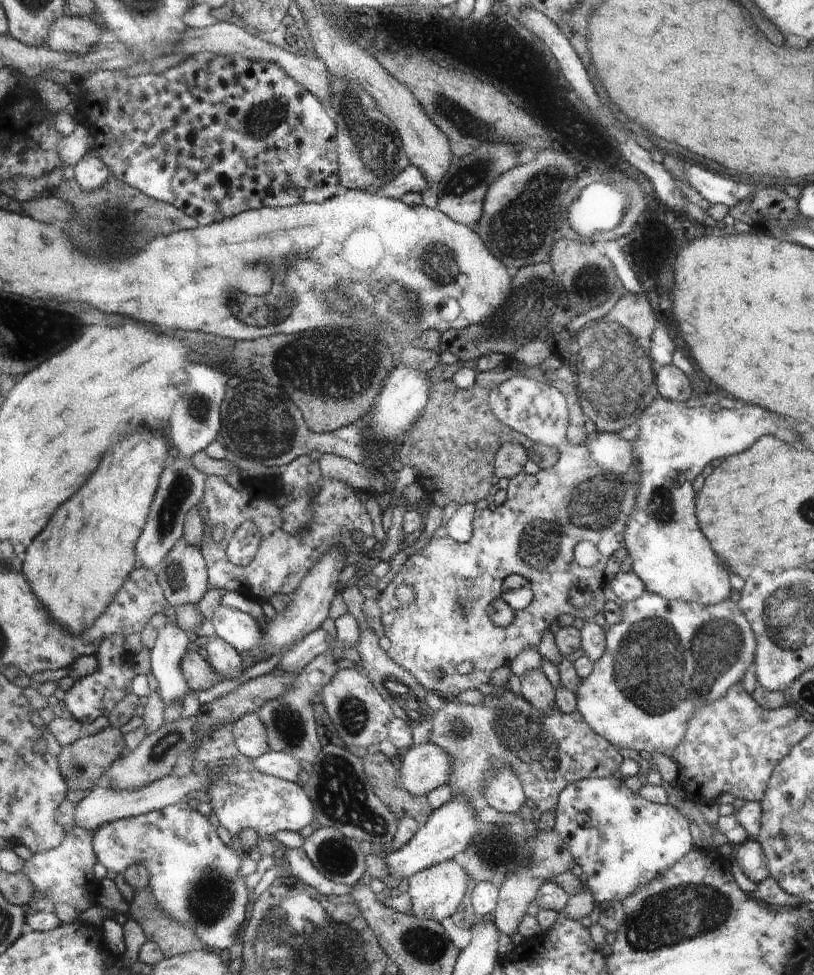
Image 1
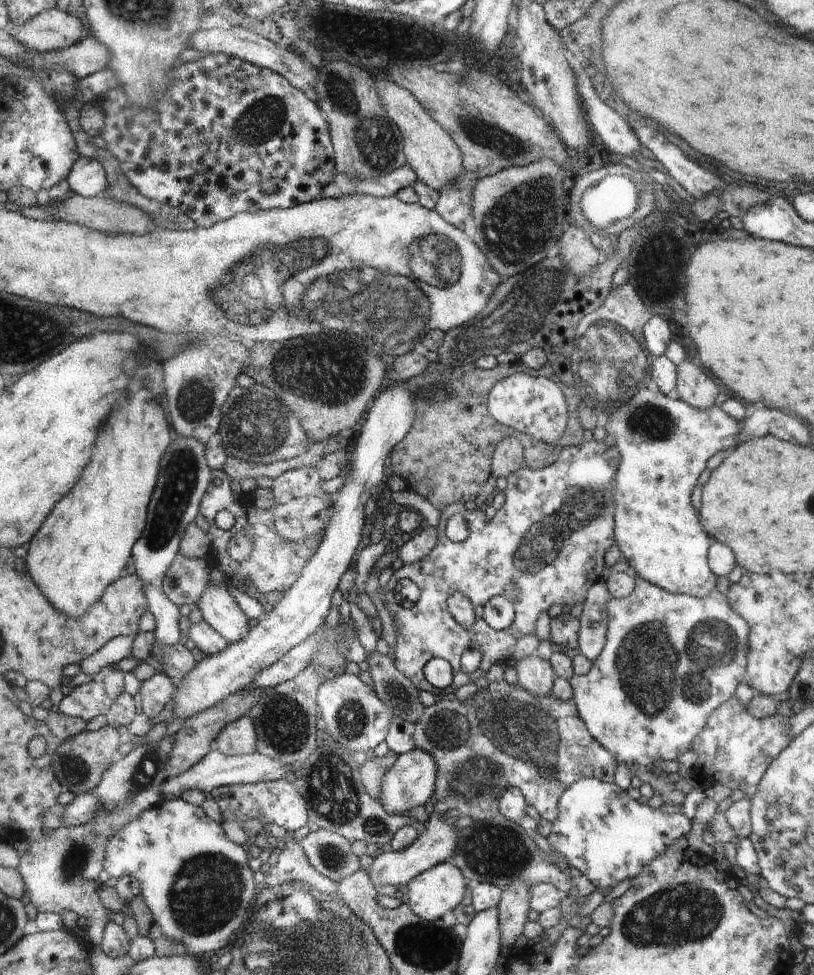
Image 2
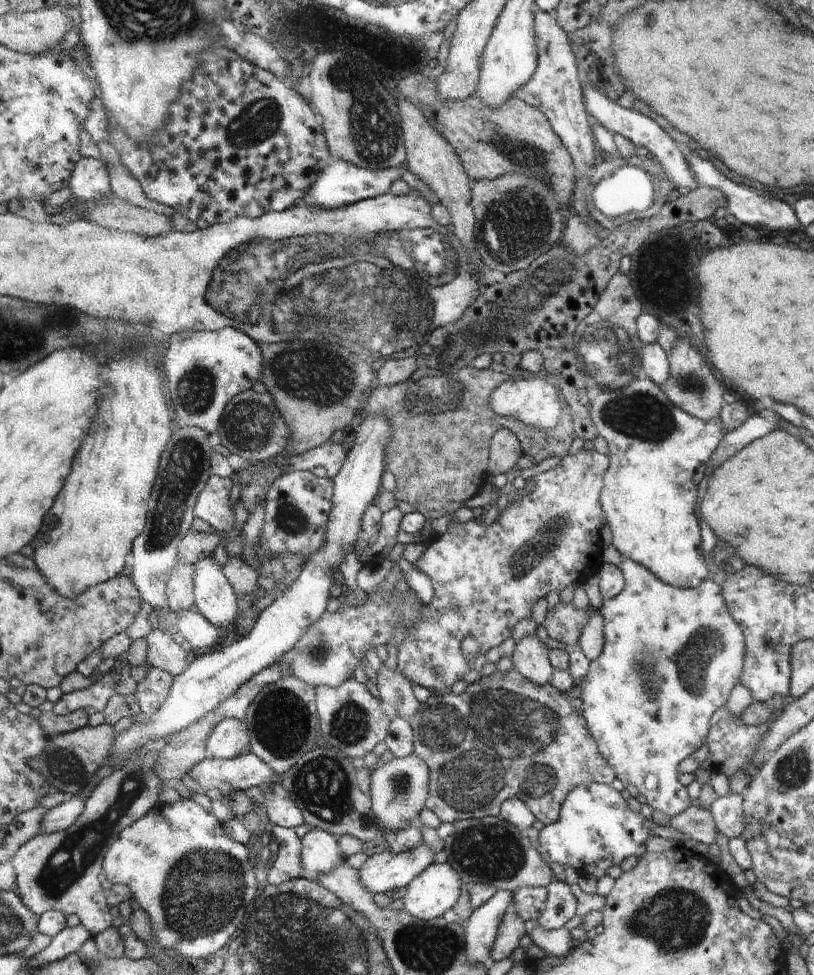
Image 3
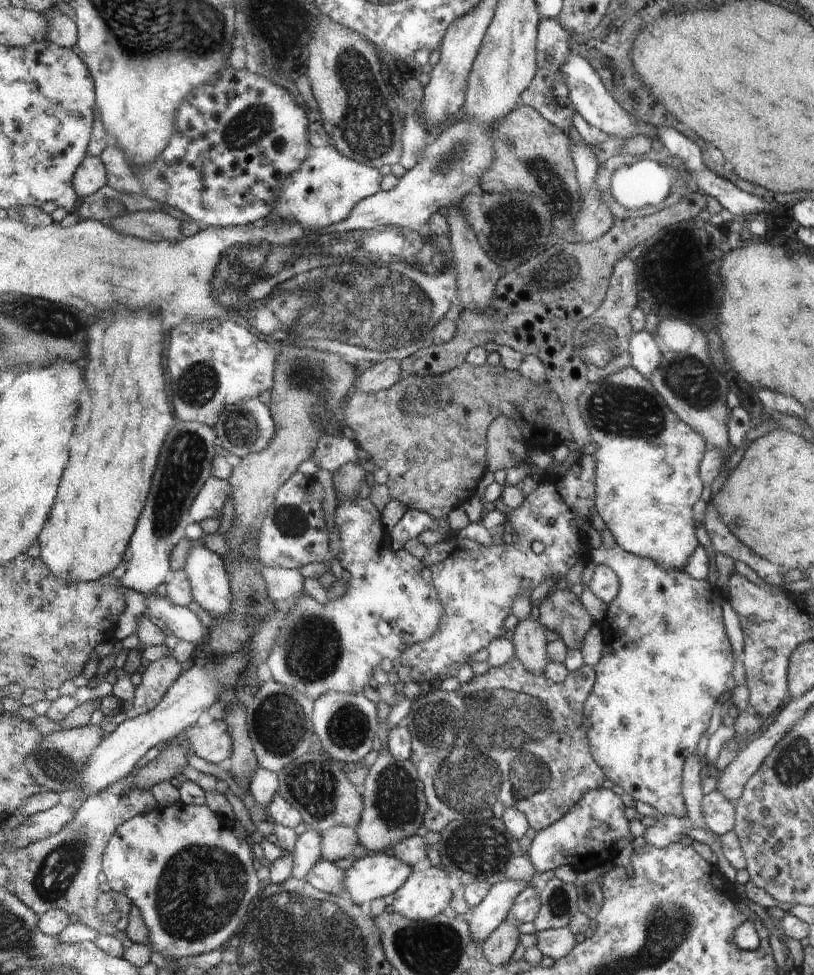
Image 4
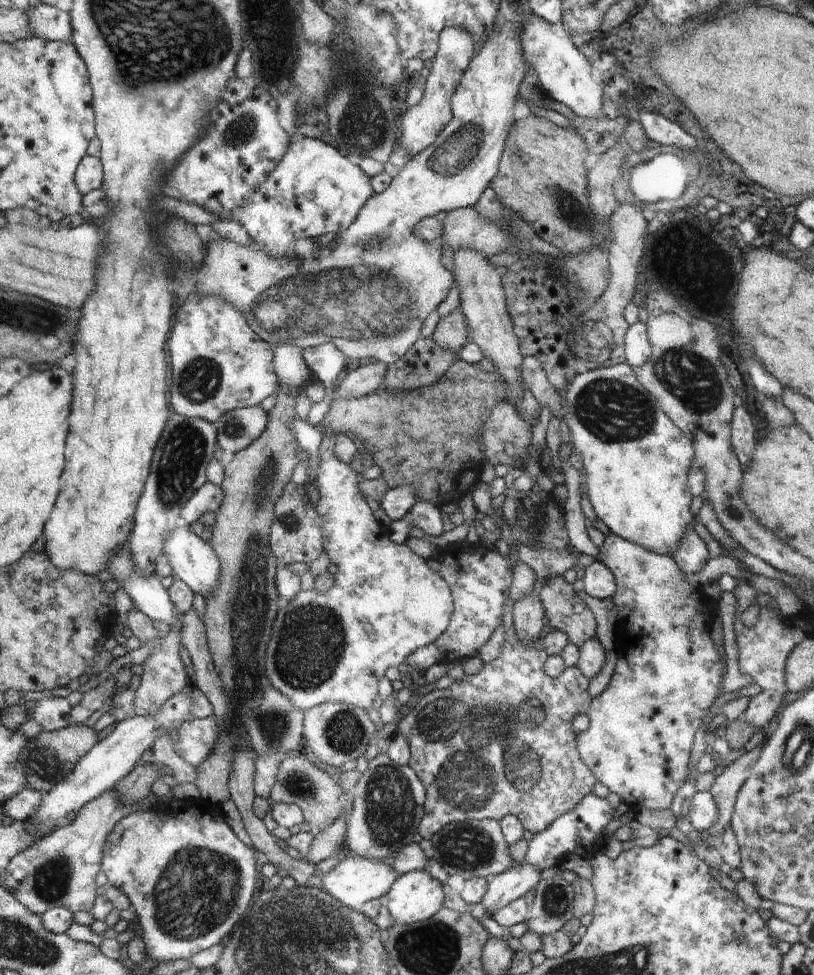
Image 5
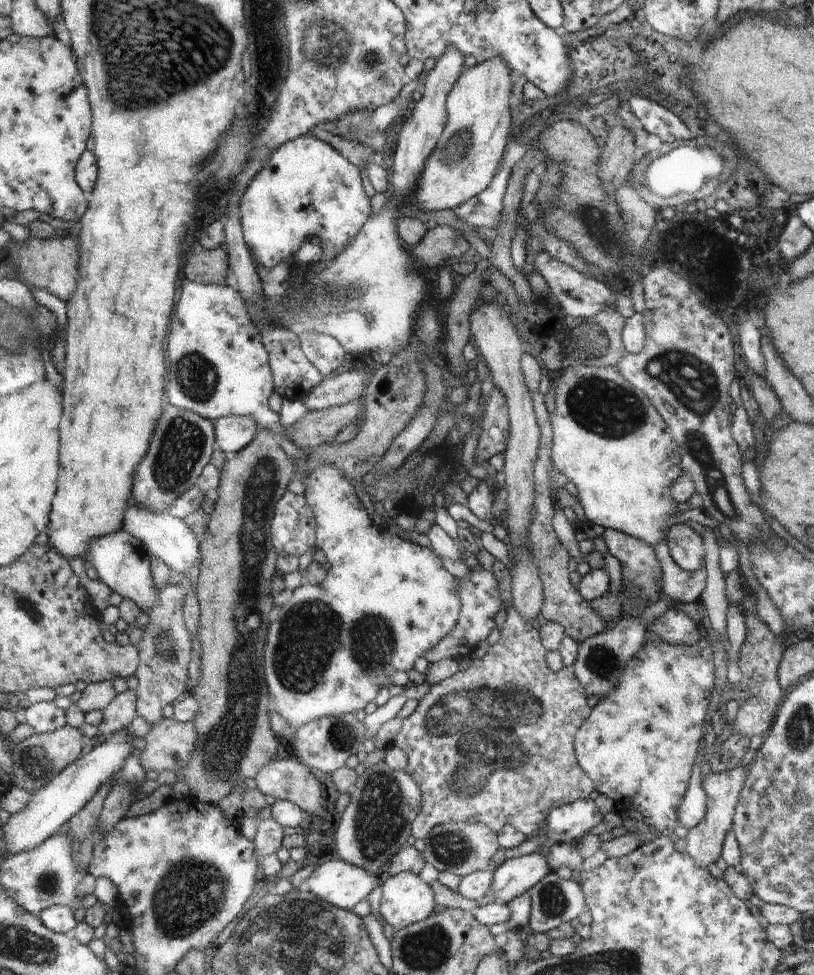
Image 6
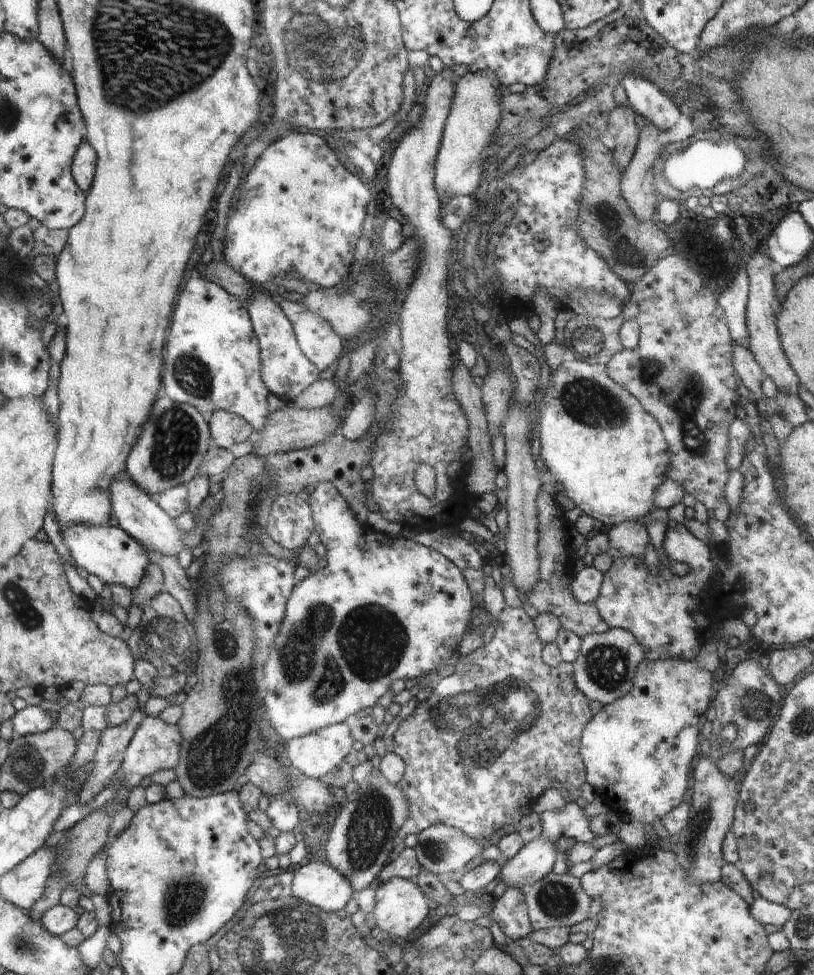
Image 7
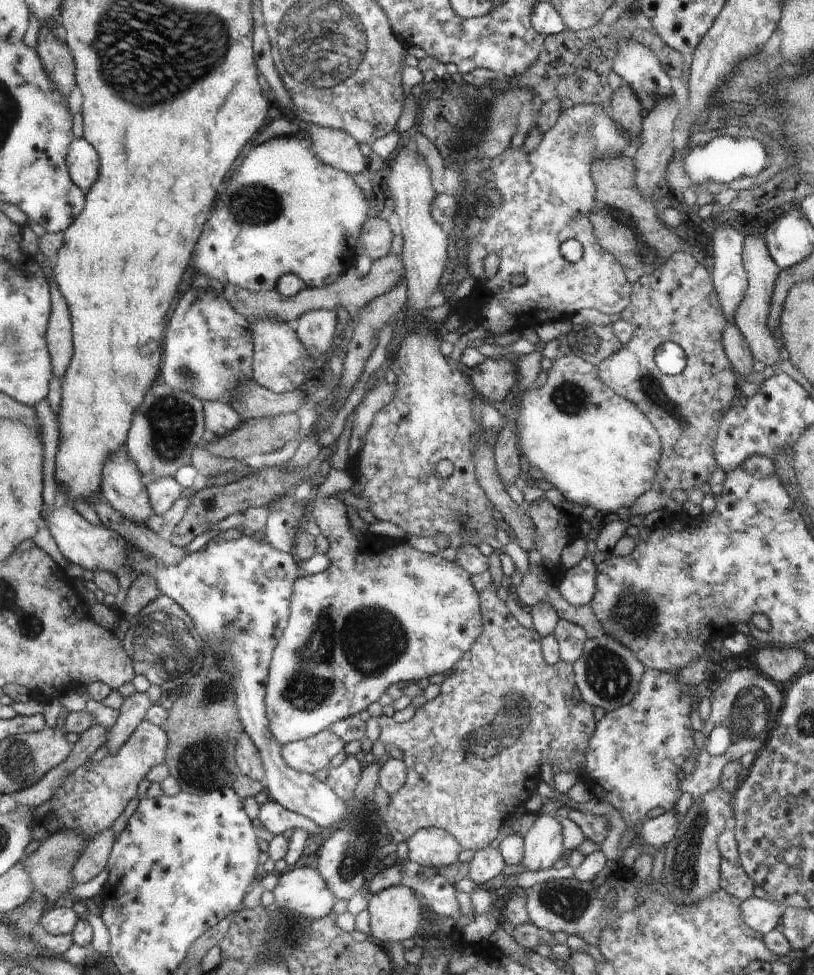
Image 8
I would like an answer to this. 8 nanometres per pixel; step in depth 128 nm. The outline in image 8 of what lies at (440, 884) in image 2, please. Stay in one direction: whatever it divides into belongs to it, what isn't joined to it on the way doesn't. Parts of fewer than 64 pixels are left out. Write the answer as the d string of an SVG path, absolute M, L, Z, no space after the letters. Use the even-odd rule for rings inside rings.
M403 884L390 886L373 895L368 895L368 912L372 936L379 942L402 942L412 938L420 924L420 906L410 887Z

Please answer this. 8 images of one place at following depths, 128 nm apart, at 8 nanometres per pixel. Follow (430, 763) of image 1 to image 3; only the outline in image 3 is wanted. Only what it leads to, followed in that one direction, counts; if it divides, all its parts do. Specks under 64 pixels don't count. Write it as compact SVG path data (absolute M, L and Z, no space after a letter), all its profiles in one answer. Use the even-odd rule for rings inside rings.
M412 753L405 757L394 757L370 774L368 795L371 799L372 812L380 822L380 828L394 832L412 826L421 829L419 814L429 798L430 772L427 767L424 760L420 760Z

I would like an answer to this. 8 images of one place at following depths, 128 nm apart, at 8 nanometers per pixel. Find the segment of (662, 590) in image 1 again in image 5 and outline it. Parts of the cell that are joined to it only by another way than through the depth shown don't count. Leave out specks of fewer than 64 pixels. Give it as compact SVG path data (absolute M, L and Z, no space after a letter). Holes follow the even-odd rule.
M626 362L578 373L563 396L562 421L572 436L571 452L580 454L581 477L596 518L624 540L650 552L673 557L684 538L686 524L692 520L689 472L697 460L697 449L690 436L666 416L657 397L638 380Z

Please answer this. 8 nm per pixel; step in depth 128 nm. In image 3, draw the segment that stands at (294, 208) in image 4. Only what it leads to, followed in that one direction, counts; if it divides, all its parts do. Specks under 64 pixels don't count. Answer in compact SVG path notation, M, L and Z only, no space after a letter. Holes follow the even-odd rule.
M331 160L326 168L320 170L318 178L312 182L312 186L306 192L301 204L312 206L312 208L320 208L320 210L336 210L336 208L342 208L346 204L385 195L390 193L392 182L402 178L402 172L404 172L404 169L398 167L364 170L364 168L358 168L358 166L342 162L342 160Z

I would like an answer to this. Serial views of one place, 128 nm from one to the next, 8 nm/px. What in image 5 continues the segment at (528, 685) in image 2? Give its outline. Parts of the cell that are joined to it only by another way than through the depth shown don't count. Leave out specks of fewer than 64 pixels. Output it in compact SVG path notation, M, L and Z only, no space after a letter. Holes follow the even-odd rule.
M533 591L512 604L513 627L518 640L530 646L541 639L540 633L546 625L544 607L540 604L538 593Z

